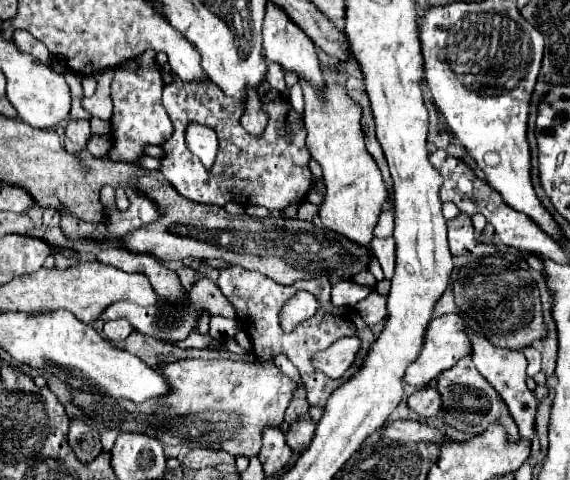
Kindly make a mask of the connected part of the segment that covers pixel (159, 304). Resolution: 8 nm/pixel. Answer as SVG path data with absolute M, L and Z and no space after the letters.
M202 277L182 297L158 297L156 303L152 303L148 307L140 307L140 305L134 305L134 303L128 303L128 301L118 301L102 313L102 321L128 319L130 325L136 331L140 331L144 335L150 335L158 341L184 341L190 335L190 331L198 329L198 321L200 321L202 311L206 311L208 315L236 317L236 311L232 309L232 303L224 297L220 287L216 283L212 283L208 277Z

